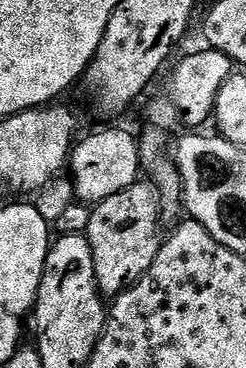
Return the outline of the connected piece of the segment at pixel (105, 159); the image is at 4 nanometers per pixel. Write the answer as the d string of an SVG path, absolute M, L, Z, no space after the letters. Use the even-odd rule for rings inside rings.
M99 130L81 142L69 155L69 177L75 185L78 201L94 204L109 200L109 196L117 196L117 192L125 192L125 188L140 181L139 138L136 135L127 130Z

